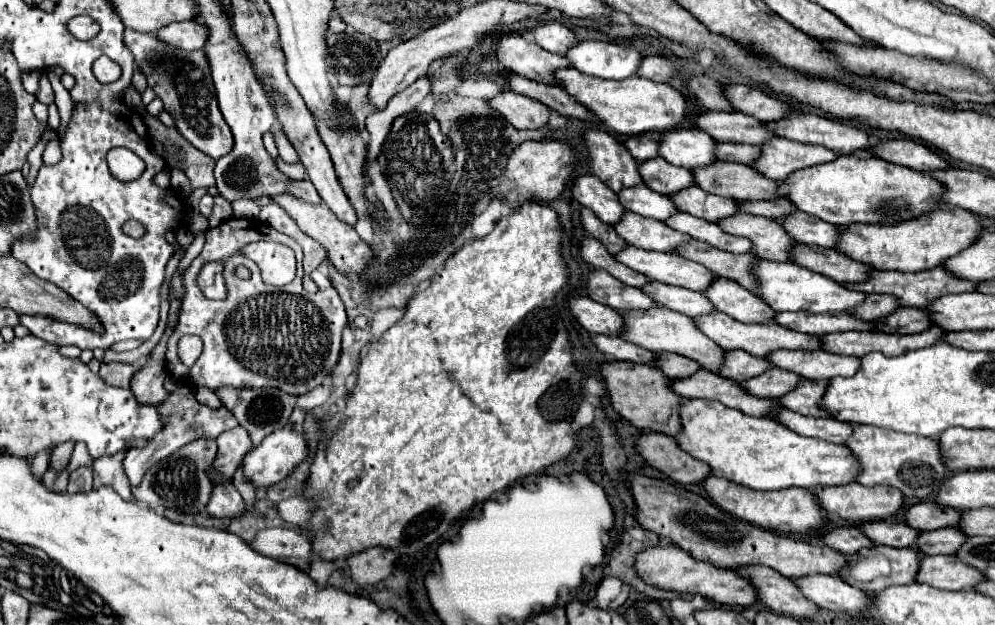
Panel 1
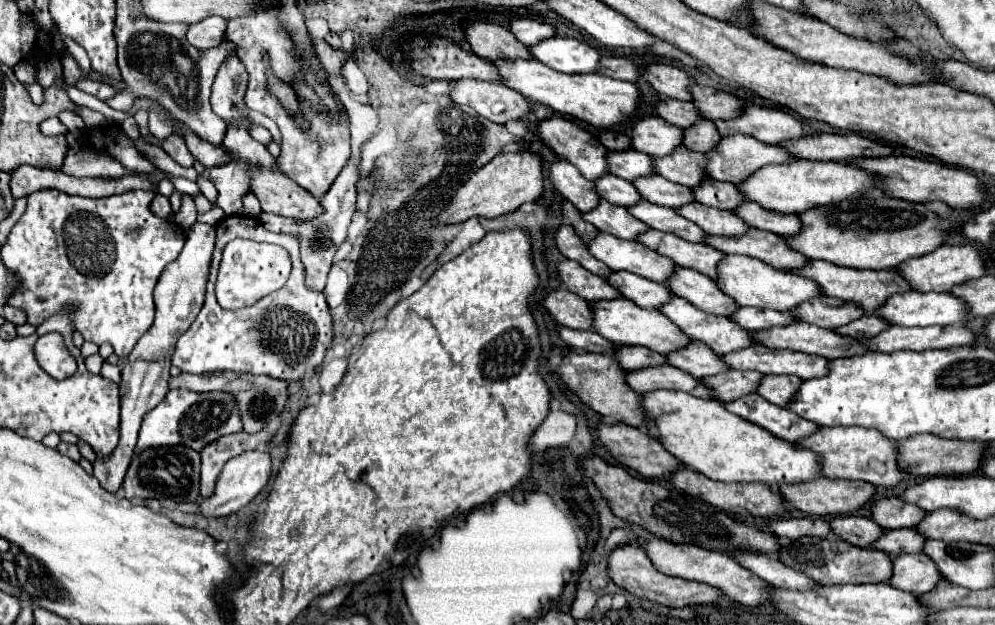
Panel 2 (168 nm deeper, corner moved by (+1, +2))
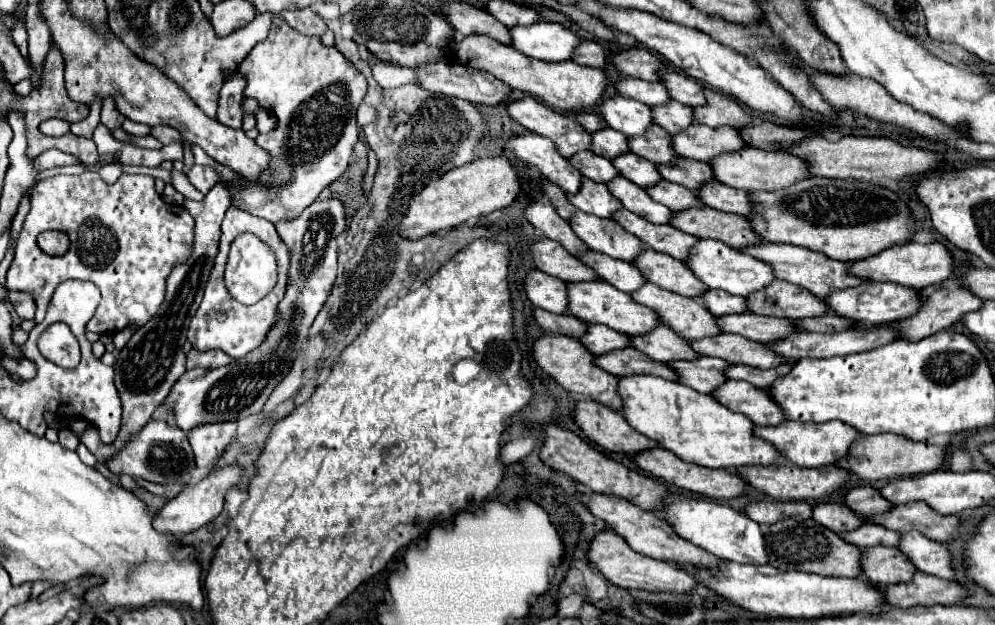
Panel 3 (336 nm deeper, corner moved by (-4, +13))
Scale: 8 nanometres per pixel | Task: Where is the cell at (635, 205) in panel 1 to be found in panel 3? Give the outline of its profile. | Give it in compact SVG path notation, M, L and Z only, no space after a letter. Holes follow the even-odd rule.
M579 151L569 161L577 171L581 171L583 177L597 181L597 183L607 183L607 181L611 181L613 177L619 175L617 169L611 165L611 161L599 157L591 151Z

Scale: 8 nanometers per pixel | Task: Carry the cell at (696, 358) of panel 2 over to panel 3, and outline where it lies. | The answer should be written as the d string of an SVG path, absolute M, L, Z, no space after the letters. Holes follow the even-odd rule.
M661 323L655 325L645 335L633 335L631 337L631 347L645 353L653 361L661 361L661 363L669 363L669 361L677 361L677 359L691 361L691 359L699 357L687 345L687 339L675 335L671 329L667 329Z

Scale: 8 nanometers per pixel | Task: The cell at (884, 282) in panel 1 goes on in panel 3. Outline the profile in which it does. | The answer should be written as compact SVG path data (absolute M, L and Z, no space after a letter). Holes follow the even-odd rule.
M761 241L759 245L749 245L749 247L743 247L743 253L751 255L751 257L757 257L759 261L771 265L773 273L777 279L783 279L783 281L789 281L789 283L795 283L807 291L811 291L813 295L819 295L821 297L827 297L831 291L835 289L847 289L847 287L857 287L861 283L865 283L863 279L857 279L857 277L851 277L847 273L847 265L849 263L843 263L843 261L835 261L835 259L829 259L825 257L823 253L815 253L815 251L807 251L807 249L799 249L797 245L783 245L783 243L767 243L767 241Z

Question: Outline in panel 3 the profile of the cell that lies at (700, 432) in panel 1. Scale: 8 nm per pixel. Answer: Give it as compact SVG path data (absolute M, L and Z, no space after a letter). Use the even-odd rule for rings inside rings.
M651 375L619 377L617 393L623 401L621 413L627 423L641 435L657 441L663 449L677 453L685 463L697 463L711 469L737 469L783 461L775 447L753 435L753 423L747 417L731 413L721 403L711 401L711 395Z

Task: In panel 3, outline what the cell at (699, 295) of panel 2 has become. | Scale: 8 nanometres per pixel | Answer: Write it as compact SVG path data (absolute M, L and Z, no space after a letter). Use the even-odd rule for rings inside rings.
M645 249L643 253L639 253L633 263L649 283L667 291L685 297L697 297L703 293L703 289L707 291L707 287L687 269L683 261L667 257L653 249Z

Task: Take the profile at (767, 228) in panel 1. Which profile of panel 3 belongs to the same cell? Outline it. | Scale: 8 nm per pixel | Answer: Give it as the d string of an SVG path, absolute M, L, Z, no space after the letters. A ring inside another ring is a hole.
M659 181L659 185L645 189L645 191L653 201L667 205L671 211L681 211L681 209L687 209L693 205L701 205L693 191L689 191L687 187L675 185L671 181Z

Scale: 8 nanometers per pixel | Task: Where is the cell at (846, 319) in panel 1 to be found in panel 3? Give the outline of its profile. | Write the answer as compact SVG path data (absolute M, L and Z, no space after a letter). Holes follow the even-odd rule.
M707 289L705 293L699 295L699 299L703 301L705 309L711 311L715 317L725 315L725 313L747 311L747 305L745 305L743 297L735 297L731 293L723 293L723 291L717 291L717 289Z

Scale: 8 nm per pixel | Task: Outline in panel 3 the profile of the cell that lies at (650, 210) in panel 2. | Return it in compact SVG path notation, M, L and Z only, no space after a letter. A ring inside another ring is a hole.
M625 177L611 179L607 183L607 189L611 191L611 195L615 199L621 201L621 205L627 211L631 211L631 213L635 213L635 215L639 215L651 223L669 223L669 219L673 217L673 211L669 211L665 205L647 197L643 187L627 181Z

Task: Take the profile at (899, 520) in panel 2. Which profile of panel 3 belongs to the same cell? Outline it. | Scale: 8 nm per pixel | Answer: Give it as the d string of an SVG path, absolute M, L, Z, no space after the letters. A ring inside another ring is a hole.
M873 487L849 489L843 495L841 503L847 505L857 515L877 515L877 513L885 513L885 511L891 509L891 505Z

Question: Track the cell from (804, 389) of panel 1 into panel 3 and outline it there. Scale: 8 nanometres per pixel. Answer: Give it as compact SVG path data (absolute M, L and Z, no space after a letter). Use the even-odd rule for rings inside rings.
M783 363L775 369L753 369L753 367L745 367L745 365L731 365L731 369L727 369L727 379L739 379L739 381L747 381L751 385L755 385L757 389L767 389L775 379L787 375L791 369L789 363Z

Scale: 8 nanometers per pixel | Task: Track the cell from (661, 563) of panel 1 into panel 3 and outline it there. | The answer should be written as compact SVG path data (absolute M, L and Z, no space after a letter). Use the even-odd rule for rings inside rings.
M605 529L601 533L597 533L591 543L589 543L589 551L587 551L587 559L599 569L599 573L613 585L629 589L629 591L665 591L665 593L689 593L695 589L697 581L691 579L689 573L685 573L683 569L673 567L671 563L665 561L657 561L657 559L649 559L647 555L639 555L635 553L627 541L623 541L623 537L619 537L615 531Z

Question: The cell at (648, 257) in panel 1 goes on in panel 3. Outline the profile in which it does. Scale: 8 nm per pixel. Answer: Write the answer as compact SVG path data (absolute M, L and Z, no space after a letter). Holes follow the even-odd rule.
M577 211L573 213L569 225L589 249L609 255L613 259L633 261L637 253L645 249L637 237L627 233L613 219L601 219L601 217Z

